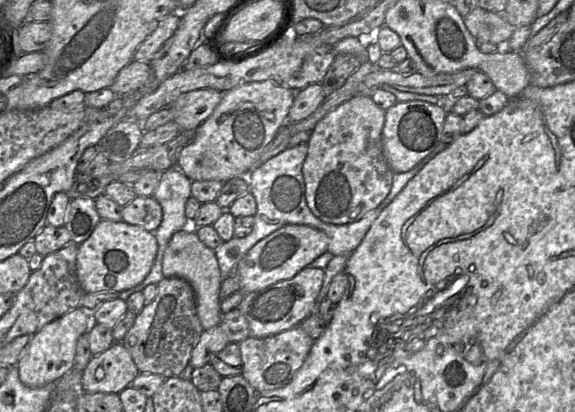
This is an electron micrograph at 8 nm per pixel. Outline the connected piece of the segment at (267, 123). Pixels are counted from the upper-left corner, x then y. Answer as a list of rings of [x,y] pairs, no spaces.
[[[266,80],[246,83],[223,93],[223,97],[212,115],[199,125],[195,130],[193,140],[181,150],[177,162],[178,168],[191,181],[218,180],[225,183],[237,177],[247,177],[260,166],[259,158],[265,147],[288,123],[288,114],[296,91],[299,90],[292,90]]]

